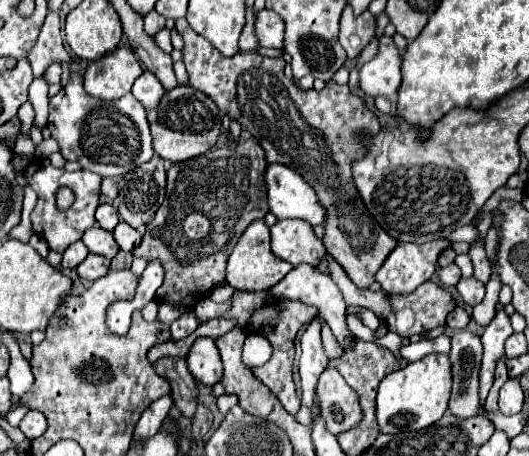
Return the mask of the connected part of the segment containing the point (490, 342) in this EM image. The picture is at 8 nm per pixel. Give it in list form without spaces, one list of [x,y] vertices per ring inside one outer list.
[[[500,310],[492,324],[484,330],[482,334],[482,344],[484,344],[484,358],[482,358],[482,370],[480,370],[480,398],[482,402],[488,396],[488,390],[492,388],[494,382],[494,366],[496,360],[504,356],[504,342],[512,334],[512,324],[510,316]]]

